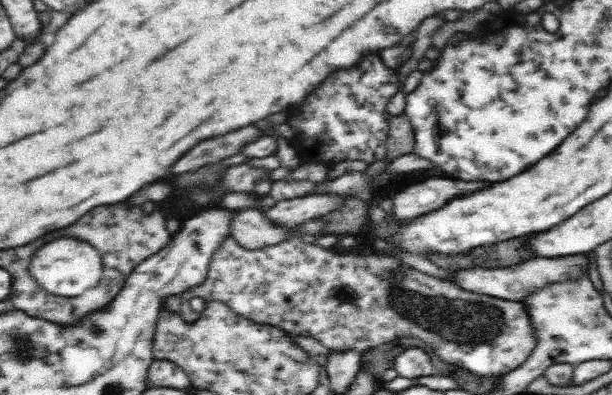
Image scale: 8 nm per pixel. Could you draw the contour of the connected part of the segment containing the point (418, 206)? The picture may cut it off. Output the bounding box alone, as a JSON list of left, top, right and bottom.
[391,177,491,223]

